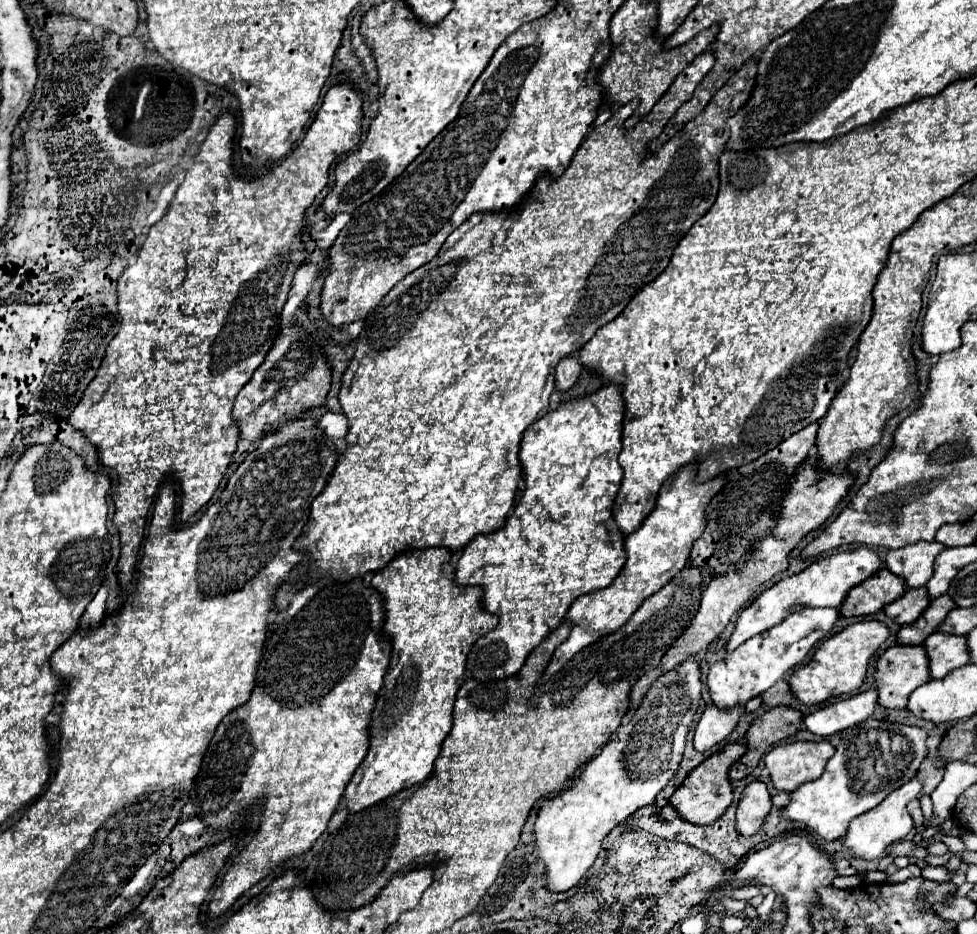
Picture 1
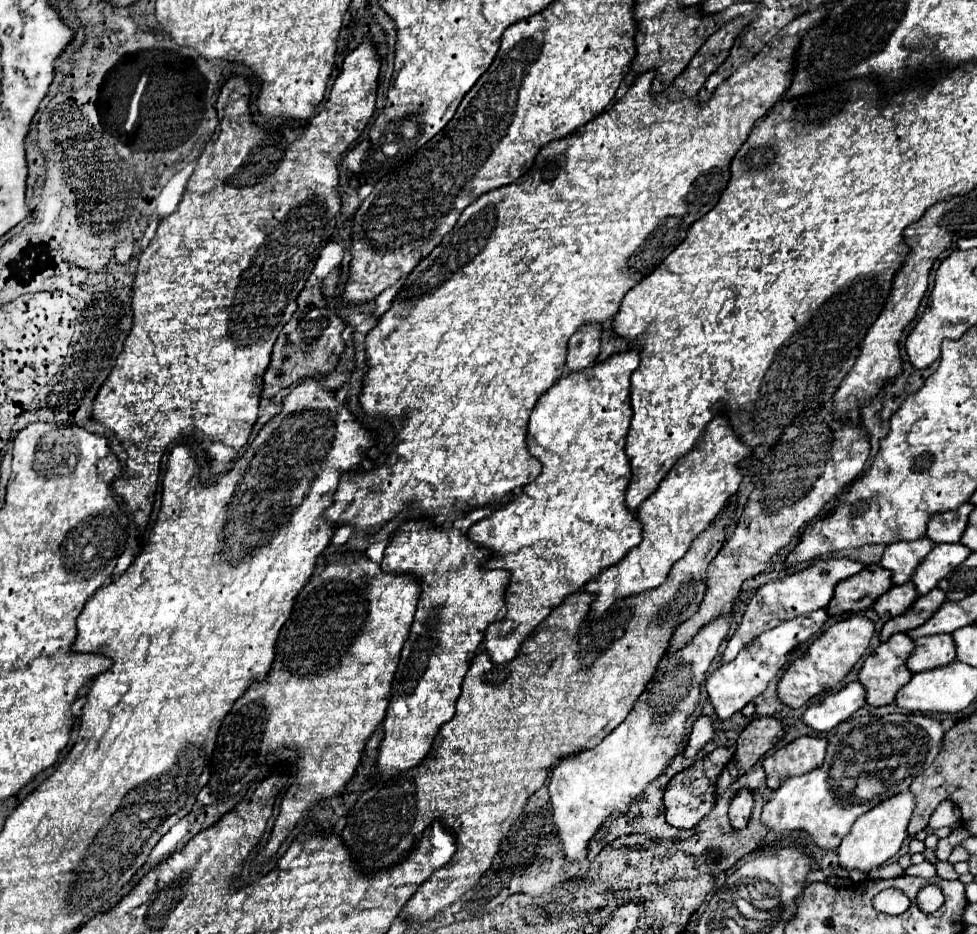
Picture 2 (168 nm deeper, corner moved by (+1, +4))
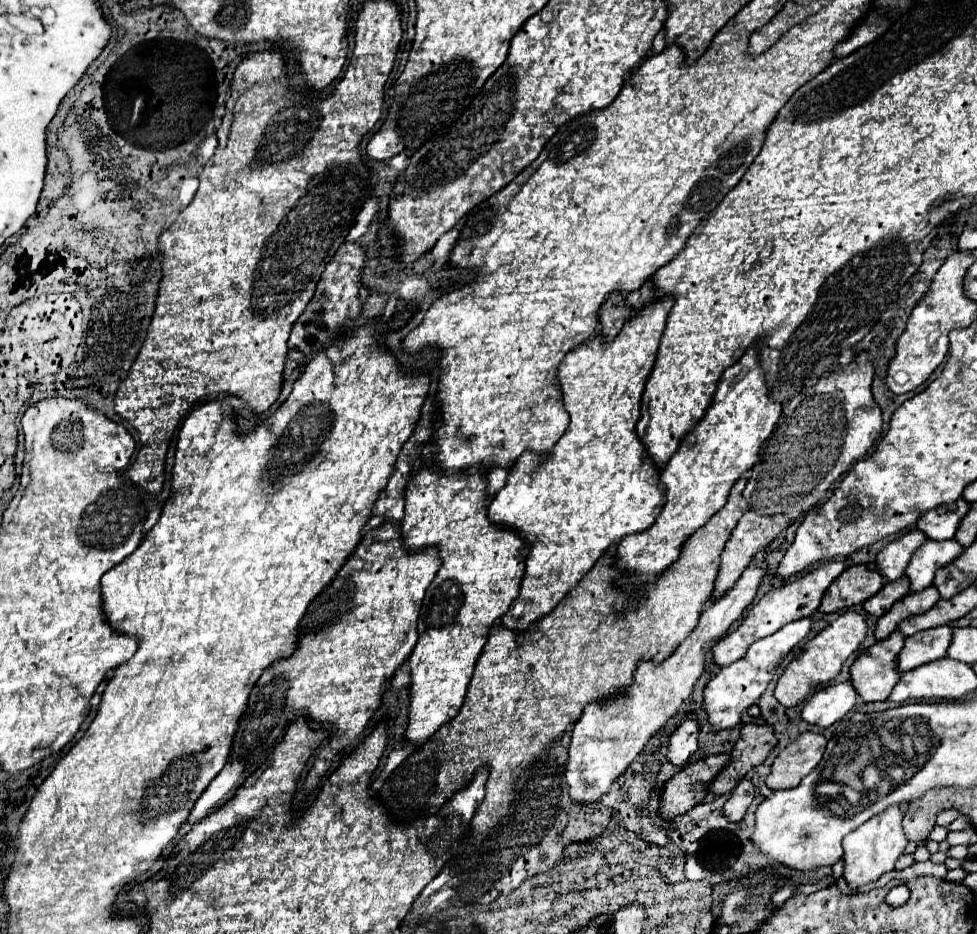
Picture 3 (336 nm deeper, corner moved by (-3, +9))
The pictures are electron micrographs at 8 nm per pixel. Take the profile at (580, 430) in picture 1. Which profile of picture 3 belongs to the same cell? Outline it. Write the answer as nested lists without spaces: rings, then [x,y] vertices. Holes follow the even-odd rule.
[[[661,299],[661,301],[655,301],[651,303],[649,307],[645,307],[641,313],[637,313],[633,319],[629,319],[621,333],[609,341],[609,343],[603,343],[599,337],[579,345],[573,349],[573,353],[565,355],[565,359],[561,361],[561,367],[557,369],[557,385],[561,387],[561,401],[565,405],[565,411],[569,413],[571,421],[569,421],[569,427],[567,431],[563,433],[563,437],[555,443],[555,447],[551,451],[547,451],[545,455],[533,455],[529,453],[525,459],[521,459],[517,463],[515,469],[509,471],[509,477],[507,477],[507,483],[505,487],[495,495],[495,499],[491,501],[489,509],[487,509],[487,515],[493,523],[501,525],[501,527],[509,527],[513,529],[515,533],[519,533],[527,543],[529,543],[529,555],[525,559],[525,577],[521,581],[521,591],[519,591],[519,597],[513,601],[511,609],[503,615],[501,623],[503,627],[511,629],[511,631],[525,631],[531,623],[539,621],[541,617],[545,617],[565,595],[569,589],[573,589],[581,579],[583,575],[597,563],[597,559],[601,555],[605,555],[607,549],[613,549],[615,545],[619,545],[619,541],[627,535],[635,535],[635,533],[643,533],[645,529],[651,527],[651,523],[657,519],[657,515],[661,513],[663,509],[663,503],[665,503],[665,491],[661,491],[661,481],[659,481],[659,471],[653,467],[653,461],[649,459],[645,447],[641,445],[641,441],[637,439],[637,433],[635,433],[635,425],[639,421],[639,405],[641,405],[641,395],[643,395],[643,387],[645,387],[645,379],[649,377],[649,371],[653,369],[653,363],[655,363],[655,355],[657,355],[657,347],[659,347],[659,339],[663,335],[663,329],[665,329],[665,323],[667,323],[667,315],[671,311],[671,299]]]

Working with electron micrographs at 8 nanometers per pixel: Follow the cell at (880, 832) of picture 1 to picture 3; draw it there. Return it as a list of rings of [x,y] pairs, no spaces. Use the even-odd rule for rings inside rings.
[[[899,805],[887,807],[883,813],[873,815],[869,821],[865,821],[861,827],[851,831],[843,837],[843,849],[845,849],[845,881],[851,889],[859,889],[861,885],[879,879],[883,873],[893,871],[895,861],[907,847],[907,837],[903,833],[903,811]]]

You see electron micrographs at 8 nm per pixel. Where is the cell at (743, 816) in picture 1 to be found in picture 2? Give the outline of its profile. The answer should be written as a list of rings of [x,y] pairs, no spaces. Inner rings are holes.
[[[741,788],[733,800],[731,800],[731,806],[729,806],[729,822],[733,828],[741,830],[747,826],[749,822],[749,816],[751,816],[751,810],[753,810],[753,792],[747,790],[747,788]]]

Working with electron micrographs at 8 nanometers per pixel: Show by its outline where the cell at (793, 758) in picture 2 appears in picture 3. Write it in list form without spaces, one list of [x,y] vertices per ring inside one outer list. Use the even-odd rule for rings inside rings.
[[[811,731],[801,733],[793,743],[789,743],[773,761],[771,773],[767,777],[769,789],[797,787],[805,775],[809,775],[821,761],[825,753],[827,739]]]

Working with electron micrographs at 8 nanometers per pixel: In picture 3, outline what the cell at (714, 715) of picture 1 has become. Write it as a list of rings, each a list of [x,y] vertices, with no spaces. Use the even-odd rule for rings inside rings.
[[[683,721],[669,739],[667,759],[677,767],[685,765],[689,757],[699,749],[699,733],[701,729],[697,721]]]

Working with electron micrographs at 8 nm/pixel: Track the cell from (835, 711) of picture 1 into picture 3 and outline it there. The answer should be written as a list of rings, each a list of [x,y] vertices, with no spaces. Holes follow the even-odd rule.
[[[851,681],[829,685],[817,691],[803,707],[803,719],[817,727],[829,727],[835,721],[843,719],[857,701],[857,691]]]

